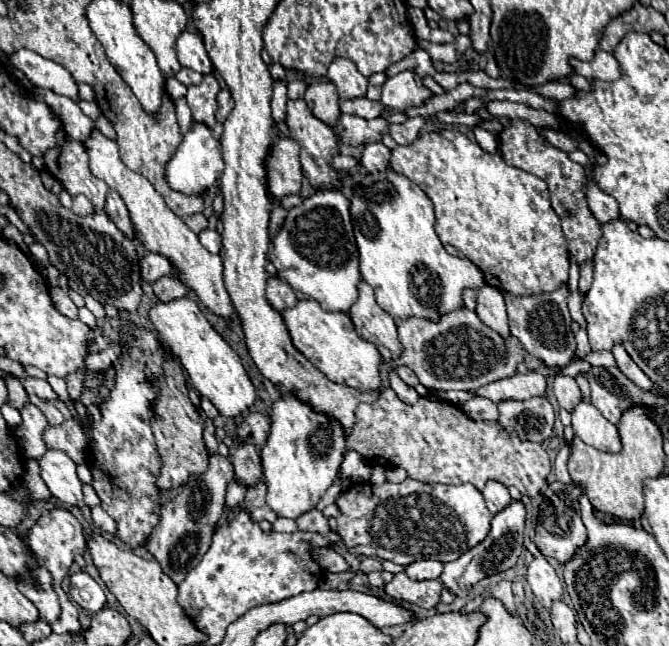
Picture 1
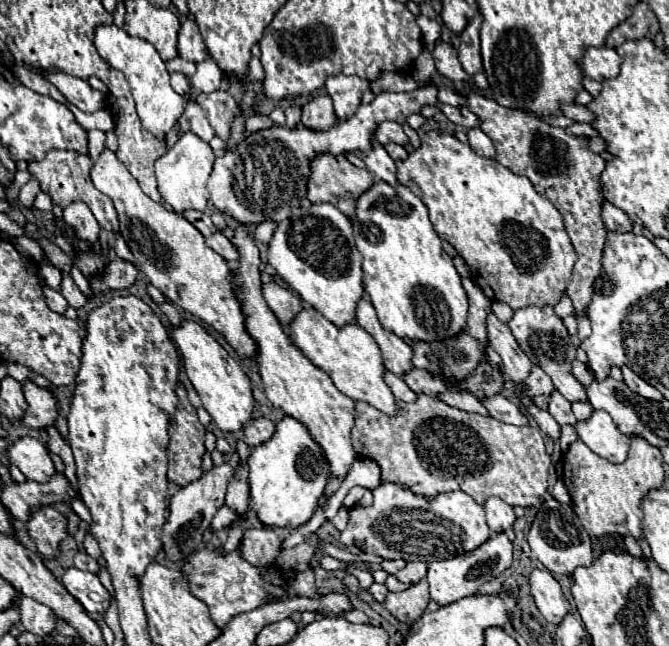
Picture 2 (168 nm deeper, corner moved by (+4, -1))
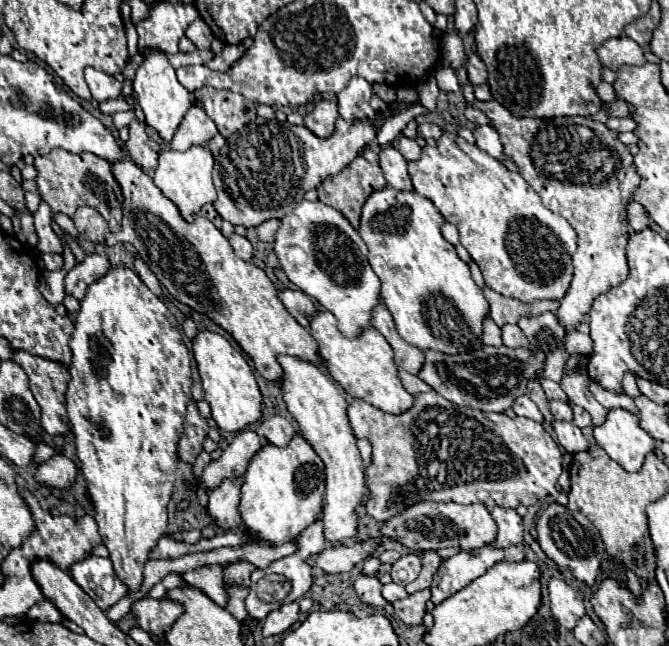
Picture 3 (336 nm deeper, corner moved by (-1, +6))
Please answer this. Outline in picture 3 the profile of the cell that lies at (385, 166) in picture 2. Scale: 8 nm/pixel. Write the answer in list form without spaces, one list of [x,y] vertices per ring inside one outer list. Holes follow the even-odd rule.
[[[390,144],[382,146],[380,168],[384,170],[388,186],[392,186],[396,190],[412,190],[412,182],[406,172],[406,160],[394,146],[390,146]]]

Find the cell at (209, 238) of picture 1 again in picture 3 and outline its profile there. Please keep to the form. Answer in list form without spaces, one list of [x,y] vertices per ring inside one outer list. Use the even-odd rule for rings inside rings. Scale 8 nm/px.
[[[232,234],[232,236],[228,238],[228,242],[230,242],[230,246],[234,248],[234,252],[236,252],[236,256],[238,256],[238,258],[242,258],[242,260],[250,260],[250,258],[252,258],[250,242],[248,242],[244,236]]]

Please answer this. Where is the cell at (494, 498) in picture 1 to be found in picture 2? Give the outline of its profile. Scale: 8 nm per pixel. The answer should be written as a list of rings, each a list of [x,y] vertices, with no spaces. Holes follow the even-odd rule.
[[[495,497],[487,499],[485,513],[487,513],[487,525],[493,533],[507,533],[515,523],[513,507],[503,503],[501,499],[495,499]]]

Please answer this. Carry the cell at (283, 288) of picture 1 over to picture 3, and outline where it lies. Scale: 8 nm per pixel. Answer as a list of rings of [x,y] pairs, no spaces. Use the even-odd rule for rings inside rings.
[[[284,288],[278,292],[282,304],[286,306],[286,310],[304,326],[308,328],[310,318],[316,314],[316,306],[312,302],[312,298],[308,294],[304,294],[302,290],[292,290],[292,288]]]

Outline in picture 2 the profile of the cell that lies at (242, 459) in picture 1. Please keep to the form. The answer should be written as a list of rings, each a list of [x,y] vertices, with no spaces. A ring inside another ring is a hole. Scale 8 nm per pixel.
[[[247,467],[239,469],[227,489],[225,505],[229,509],[233,509],[237,515],[245,515],[249,511],[249,479],[247,479],[247,475],[249,475]]]

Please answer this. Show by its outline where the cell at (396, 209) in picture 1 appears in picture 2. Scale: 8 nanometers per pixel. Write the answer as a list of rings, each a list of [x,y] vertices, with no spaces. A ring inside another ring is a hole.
[[[375,183],[357,201],[357,213],[351,219],[357,249],[363,255],[365,291],[379,315],[381,325],[407,341],[445,341],[453,339],[467,329],[467,293],[461,285],[461,277],[453,267],[453,259],[443,251],[441,239],[429,221],[427,205],[411,193],[405,185]]]

